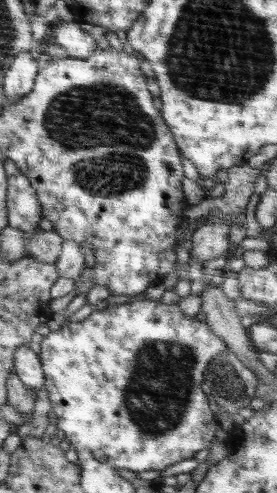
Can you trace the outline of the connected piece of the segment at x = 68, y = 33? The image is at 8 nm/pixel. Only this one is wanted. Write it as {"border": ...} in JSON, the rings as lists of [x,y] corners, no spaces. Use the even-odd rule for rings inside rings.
{"border":[[[74,22],[55,24],[52,28],[58,28],[53,32],[55,39],[60,47],[67,50],[68,57],[86,59],[92,52],[99,50],[98,41]]]}

